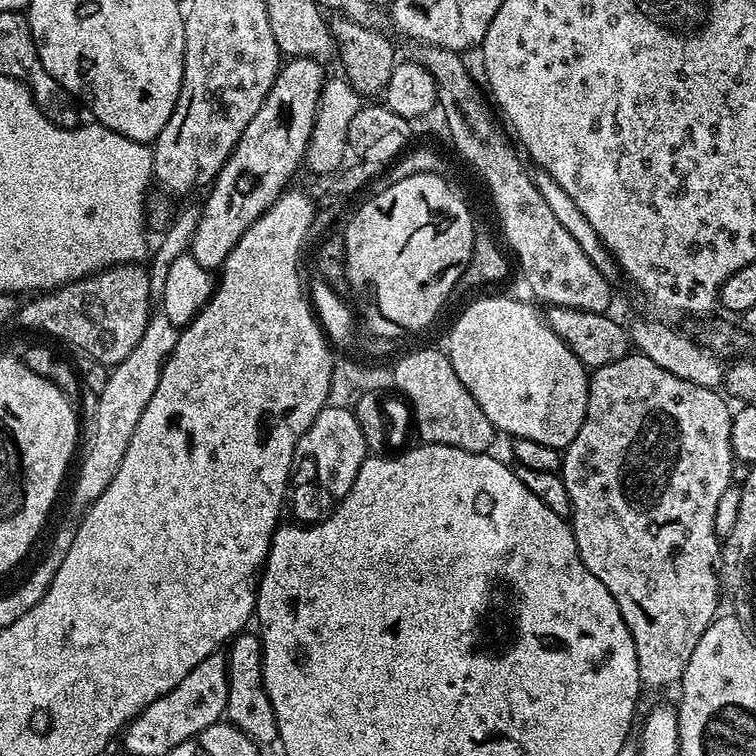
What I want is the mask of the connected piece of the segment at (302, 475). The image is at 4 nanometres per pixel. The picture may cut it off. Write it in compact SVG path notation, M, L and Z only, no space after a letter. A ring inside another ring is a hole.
M329 406L314 418L314 422L302 434L298 446L294 450L292 459L292 471L290 473L290 487L286 497L292 512L297 521L319 522L335 509L337 503L344 499L344 495L352 489L358 478L358 470L368 459L370 453L366 446L366 438L362 438L362 430L356 421L356 413L351 407L336 409Z

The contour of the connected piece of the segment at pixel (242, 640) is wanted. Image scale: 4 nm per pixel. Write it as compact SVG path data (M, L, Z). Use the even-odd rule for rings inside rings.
M252 630L241 632L231 641L226 659L228 662L227 723L242 730L257 746L275 745L278 740L278 726L274 718L274 706L270 706L270 698L266 694L264 685L264 651L260 645L259 635Z

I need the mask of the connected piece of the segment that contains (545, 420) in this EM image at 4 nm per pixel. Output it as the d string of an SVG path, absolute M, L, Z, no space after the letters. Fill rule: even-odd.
M484 296L481 300L474 301L457 318L456 325L453 326L452 333L448 336L446 351L454 366L454 374L458 374L458 378L462 378L462 386L466 386L466 390L470 390L470 394L474 394L474 402L478 402L478 406L482 406L482 414L486 414L486 418L490 418L490 422L495 426L497 433L509 432L509 437L518 440L530 438L534 442L542 442L542 446L563 450L567 448L570 442L574 442L574 434L578 434L578 430L586 418L590 372L589 369L584 367L583 362L576 357L574 350L570 350L570 346L566 346L566 342L562 342L562 338L558 338L558 334L554 334L554 330L548 325L545 313L539 312L535 308L537 305L532 304L527 304L524 300L515 300L512 296Z

